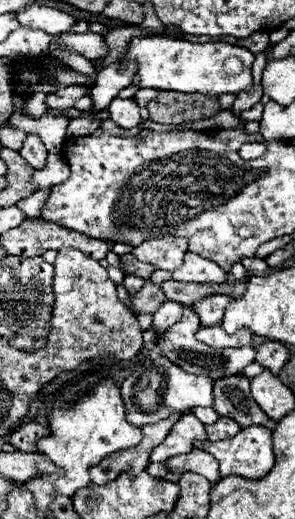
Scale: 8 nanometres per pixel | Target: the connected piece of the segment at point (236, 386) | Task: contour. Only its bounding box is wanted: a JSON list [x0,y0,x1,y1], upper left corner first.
[213,374,267,428]

